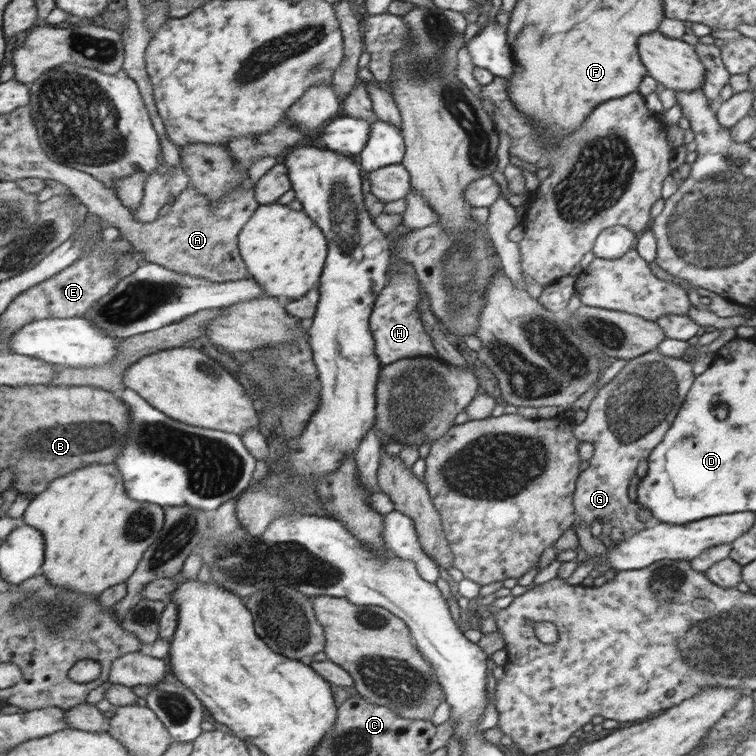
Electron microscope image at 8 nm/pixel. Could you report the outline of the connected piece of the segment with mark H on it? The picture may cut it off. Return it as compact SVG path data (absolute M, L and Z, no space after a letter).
M393 273L388 279L389 288L385 288L381 296L376 296L377 308L372 308L373 320L368 320L373 336L377 336L377 357L381 364L388 365L414 356L434 356L436 347L419 315L421 290L418 280L407 273Z

